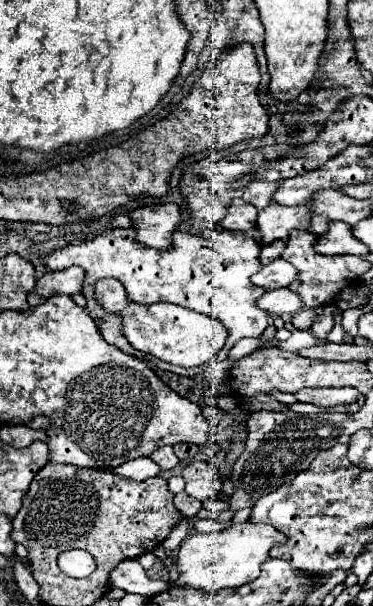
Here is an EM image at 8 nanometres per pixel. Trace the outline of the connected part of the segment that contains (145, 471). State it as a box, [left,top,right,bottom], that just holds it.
[111,457,161,481]

